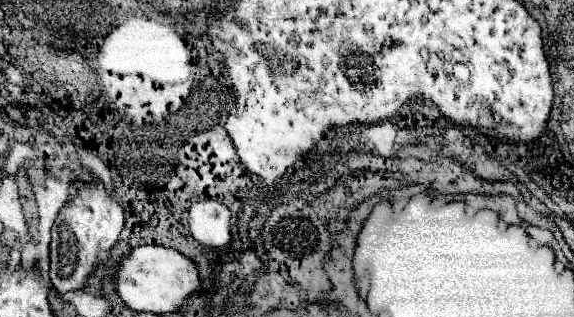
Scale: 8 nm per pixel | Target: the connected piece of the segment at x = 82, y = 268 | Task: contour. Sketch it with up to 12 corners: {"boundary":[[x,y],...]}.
{"boundary":[[103,183],[77,197],[51,229],[53,289],[87,287],[99,253],[115,247],[123,209]]}

